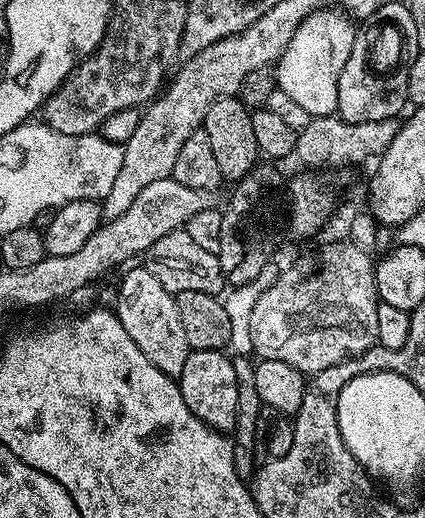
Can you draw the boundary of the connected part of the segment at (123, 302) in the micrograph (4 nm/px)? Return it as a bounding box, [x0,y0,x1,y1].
[116,265,191,377]

